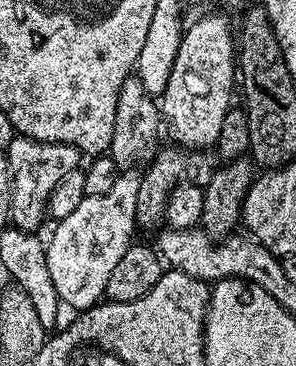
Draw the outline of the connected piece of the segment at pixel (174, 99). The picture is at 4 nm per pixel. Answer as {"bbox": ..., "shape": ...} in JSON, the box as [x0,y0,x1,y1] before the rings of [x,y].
{"bbox":[160,16,236,149],"shape":[[[202,16],[183,31],[172,74],[168,74],[168,86],[164,86],[160,97],[161,123],[165,131],[166,128],[170,131],[175,145],[213,149],[233,96],[236,96],[236,40],[232,28],[230,32],[230,20],[226,16]]]}

